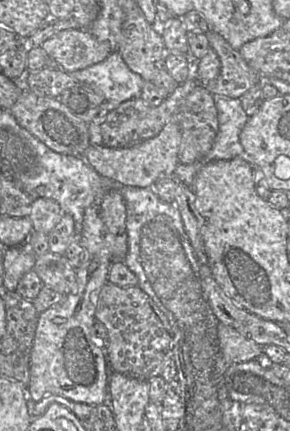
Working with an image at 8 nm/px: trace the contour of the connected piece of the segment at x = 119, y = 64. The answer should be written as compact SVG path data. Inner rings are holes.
M118 50L113 51L104 61L70 74L80 83L88 85L97 96L102 98L102 107L98 115L89 123L89 134L91 145L103 145L101 126L107 115L121 103L129 99L140 98L146 81L128 67Z

